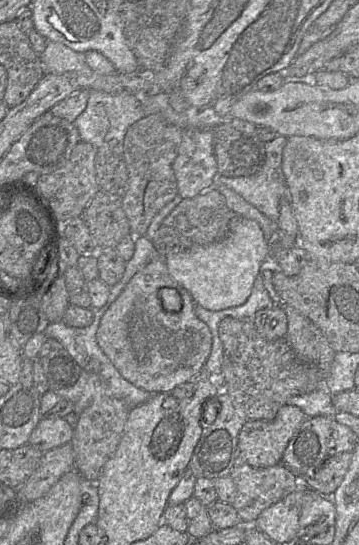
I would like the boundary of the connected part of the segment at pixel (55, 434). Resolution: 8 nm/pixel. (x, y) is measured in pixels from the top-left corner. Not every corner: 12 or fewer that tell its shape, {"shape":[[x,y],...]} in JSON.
{"shape":[[41,418],[28,444],[44,453],[70,443],[64,418]]}

